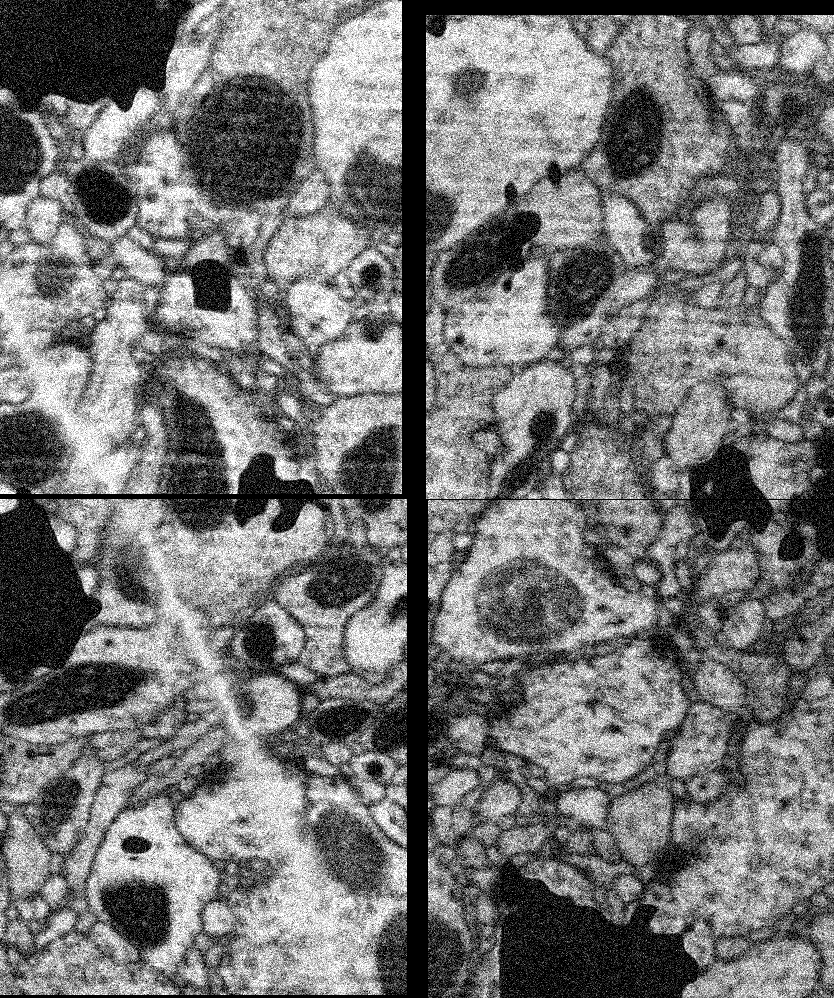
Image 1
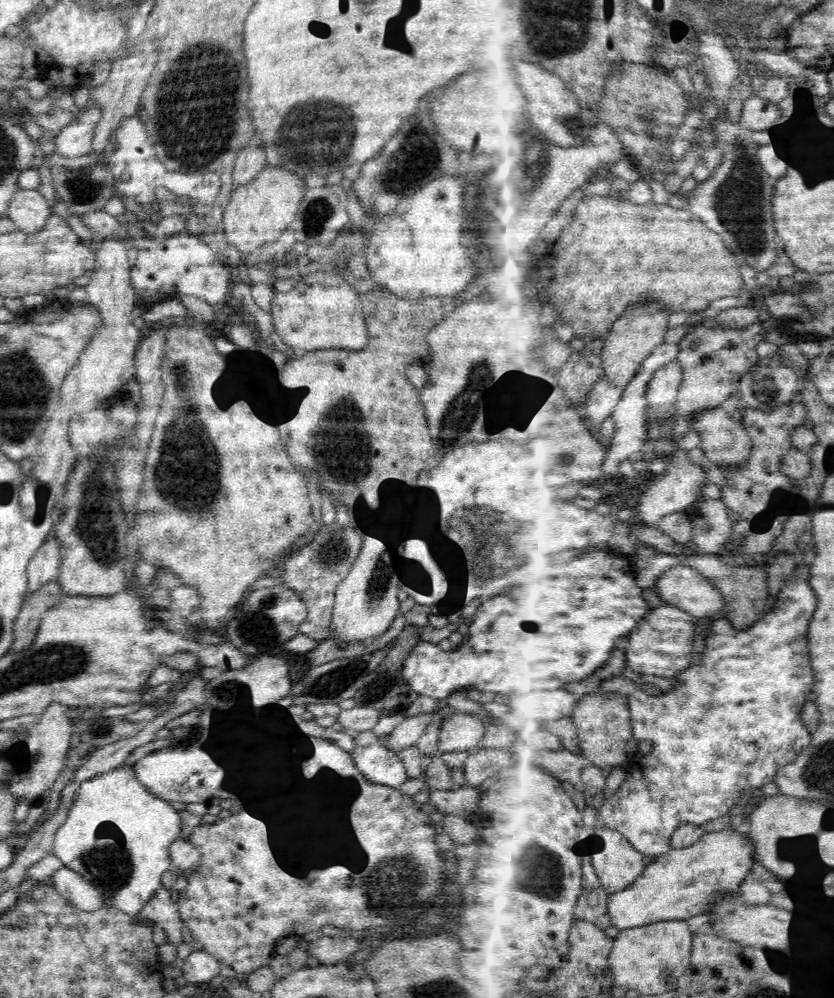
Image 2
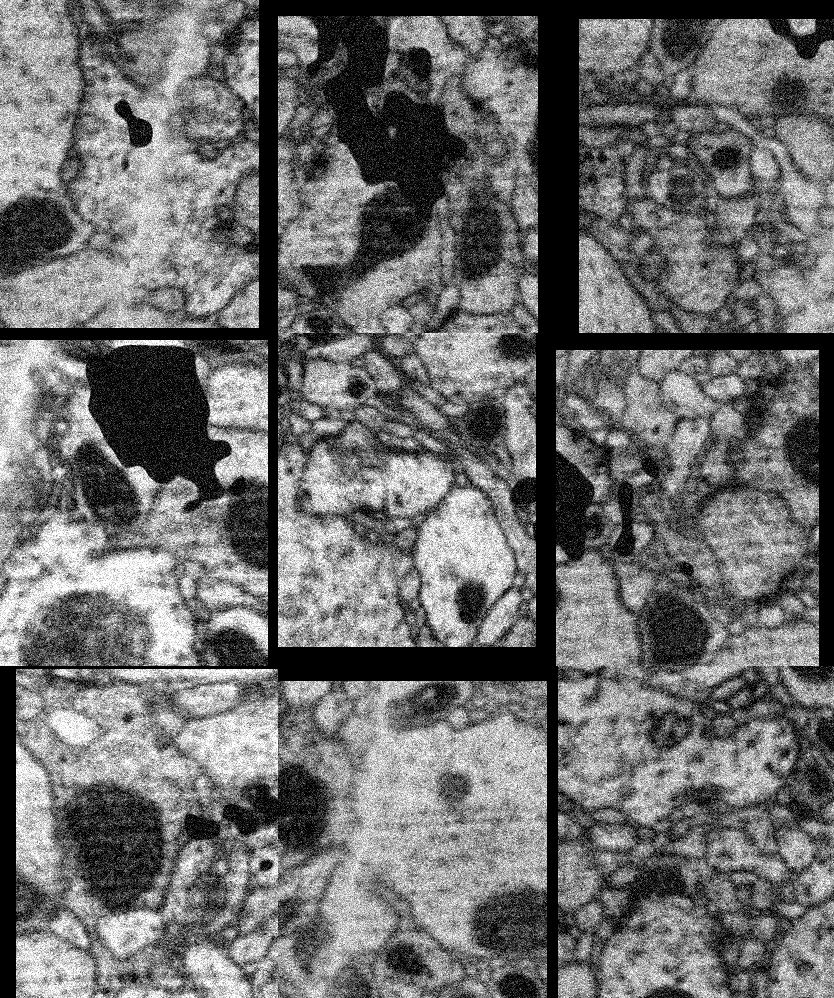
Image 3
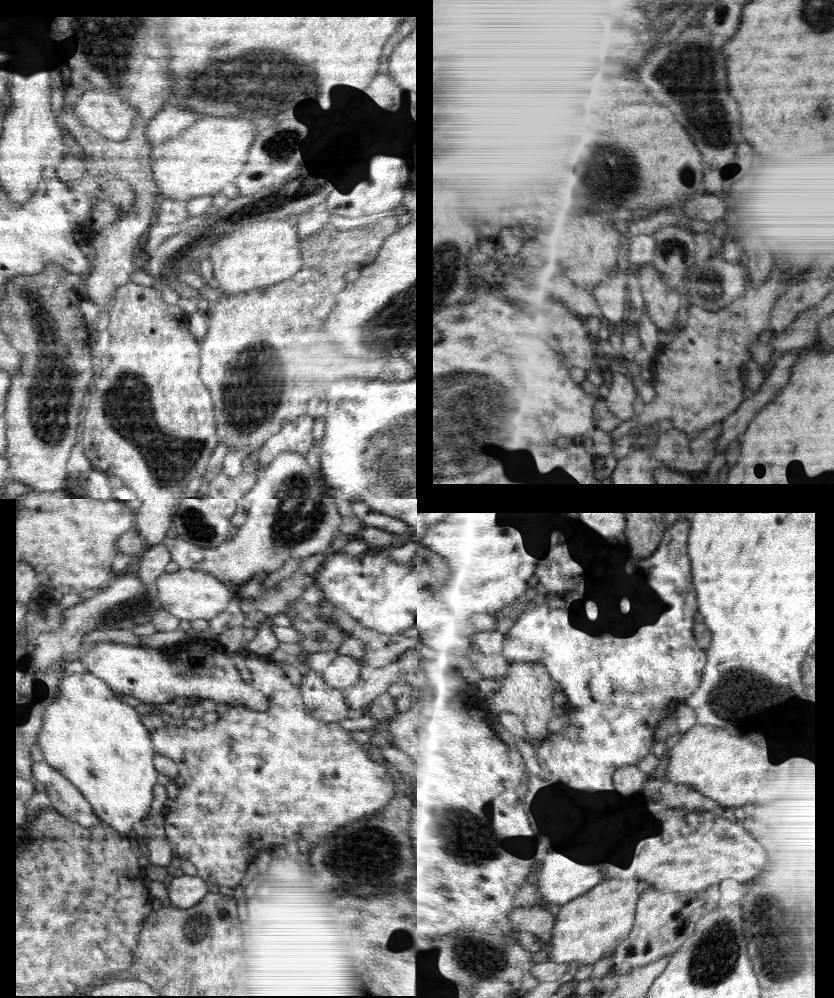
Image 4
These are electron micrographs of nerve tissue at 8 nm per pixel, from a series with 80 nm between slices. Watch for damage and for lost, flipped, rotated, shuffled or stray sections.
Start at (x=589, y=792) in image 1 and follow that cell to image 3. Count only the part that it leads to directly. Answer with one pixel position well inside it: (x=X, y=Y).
(x=620, y=837)

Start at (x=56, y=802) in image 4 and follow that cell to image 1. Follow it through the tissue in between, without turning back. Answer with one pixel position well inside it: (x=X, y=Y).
(x=111, y=944)

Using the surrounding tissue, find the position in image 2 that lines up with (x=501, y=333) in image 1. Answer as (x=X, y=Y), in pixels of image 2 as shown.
(x=428, y=252)

